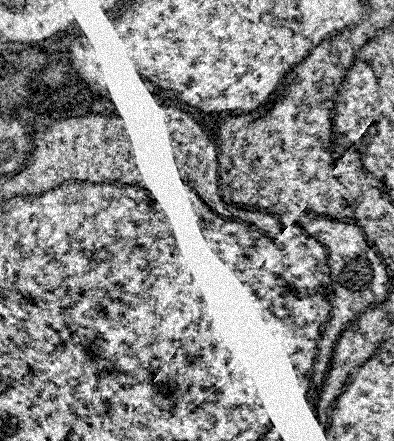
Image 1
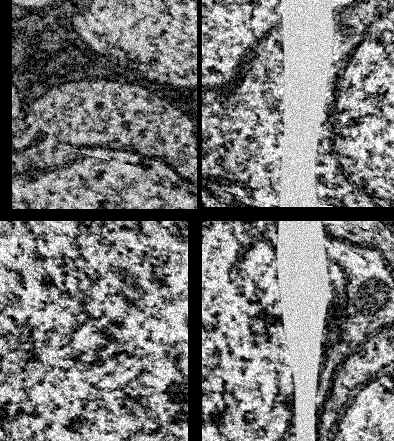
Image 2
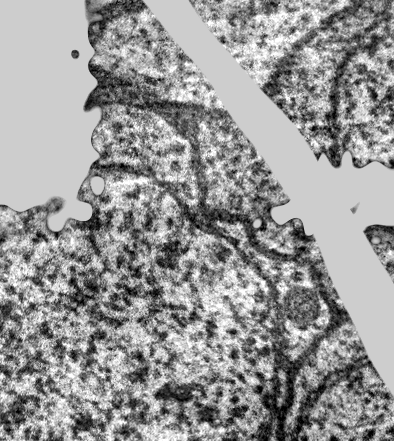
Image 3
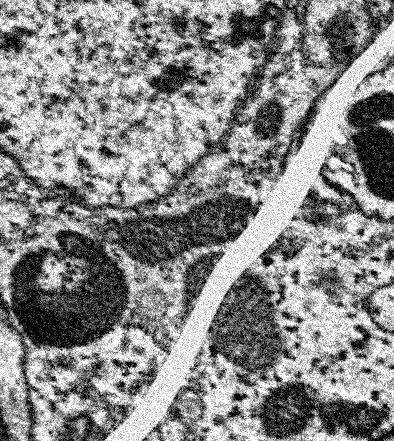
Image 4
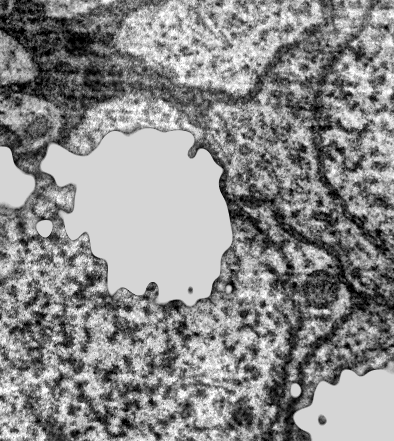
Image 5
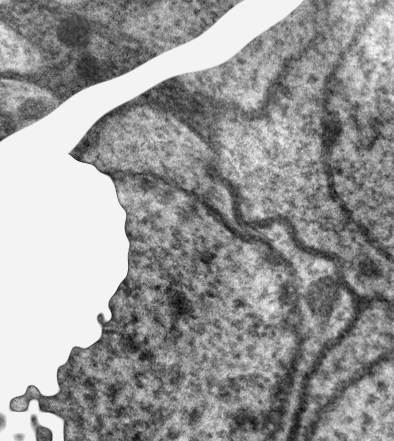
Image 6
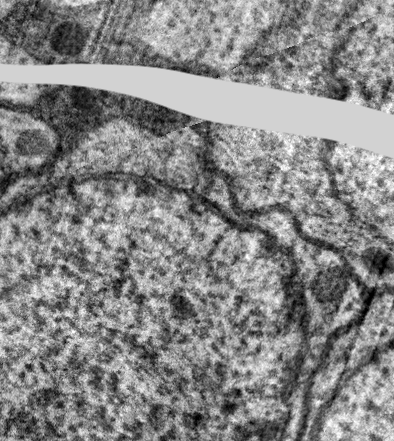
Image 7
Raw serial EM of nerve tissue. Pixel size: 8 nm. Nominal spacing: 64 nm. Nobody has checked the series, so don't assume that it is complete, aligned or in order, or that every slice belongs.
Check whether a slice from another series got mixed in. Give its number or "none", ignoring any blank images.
4

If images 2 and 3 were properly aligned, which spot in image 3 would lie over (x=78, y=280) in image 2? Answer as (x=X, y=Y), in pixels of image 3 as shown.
(x=75, y=285)

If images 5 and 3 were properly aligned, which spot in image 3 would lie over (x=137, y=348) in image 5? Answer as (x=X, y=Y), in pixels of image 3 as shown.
(x=123, y=358)

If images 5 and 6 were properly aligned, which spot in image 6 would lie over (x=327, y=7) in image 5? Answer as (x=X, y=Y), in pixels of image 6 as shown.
(x=332, y=14)

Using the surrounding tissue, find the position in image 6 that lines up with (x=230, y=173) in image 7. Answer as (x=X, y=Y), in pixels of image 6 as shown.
(x=233, y=182)

